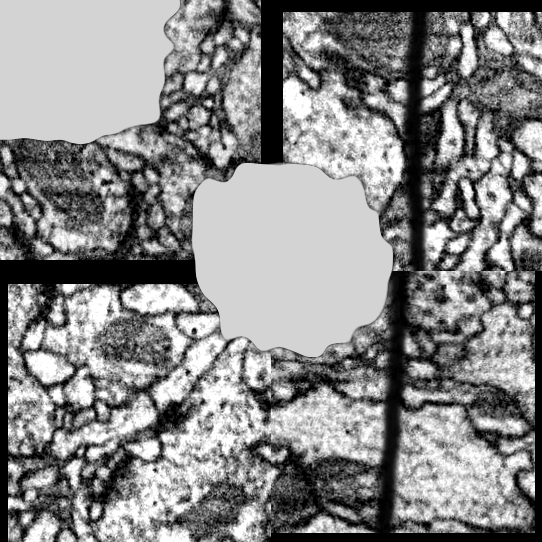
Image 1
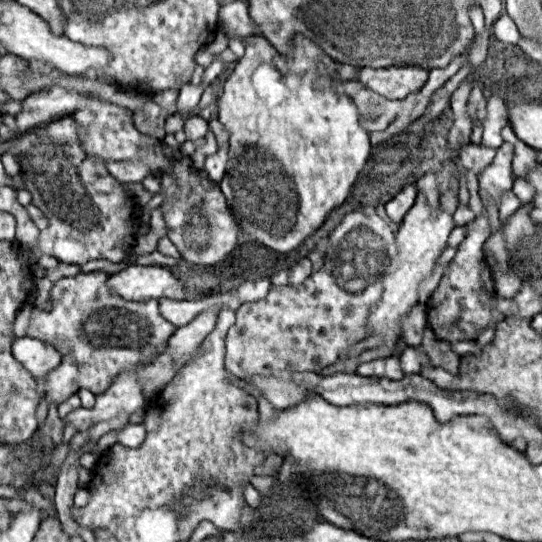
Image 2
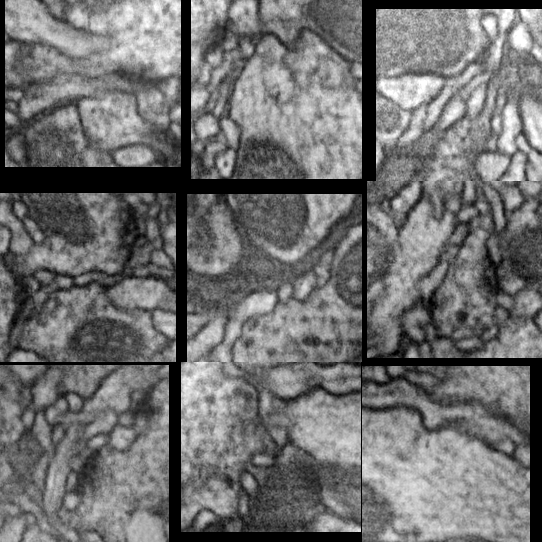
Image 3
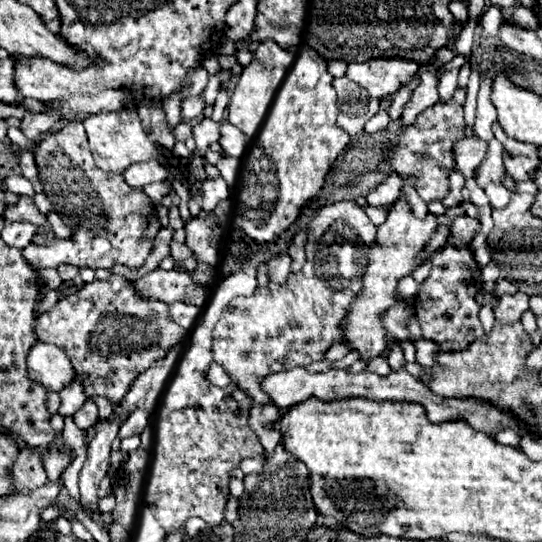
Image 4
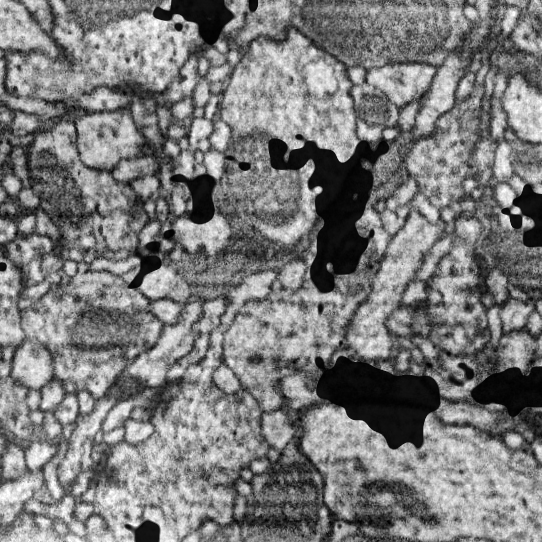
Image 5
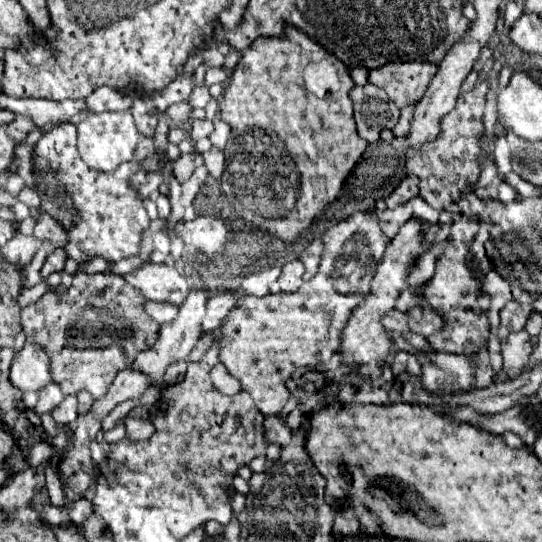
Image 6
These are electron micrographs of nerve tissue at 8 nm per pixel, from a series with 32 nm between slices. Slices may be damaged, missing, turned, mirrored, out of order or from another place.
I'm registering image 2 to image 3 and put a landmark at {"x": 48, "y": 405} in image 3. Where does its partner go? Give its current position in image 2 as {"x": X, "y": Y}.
{"x": 60, "y": 402}

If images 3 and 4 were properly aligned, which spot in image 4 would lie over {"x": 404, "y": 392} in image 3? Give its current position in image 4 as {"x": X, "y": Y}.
{"x": 407, "y": 385}

